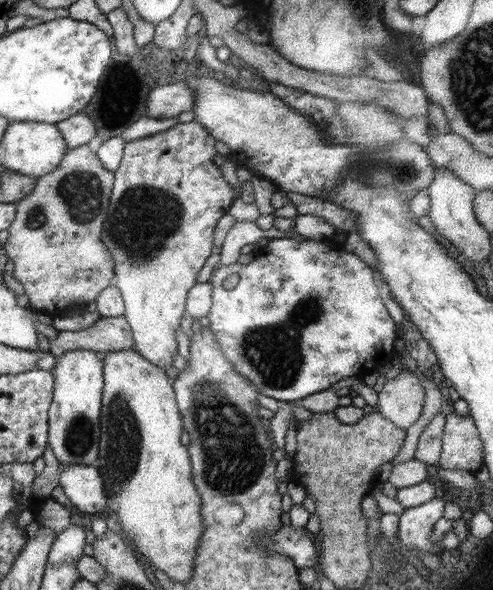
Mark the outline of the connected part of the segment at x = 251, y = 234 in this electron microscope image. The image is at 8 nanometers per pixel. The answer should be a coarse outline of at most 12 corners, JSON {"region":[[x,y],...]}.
{"region":[[255,221],[236,222],[221,247],[220,264],[237,263],[239,250],[266,232]]}

